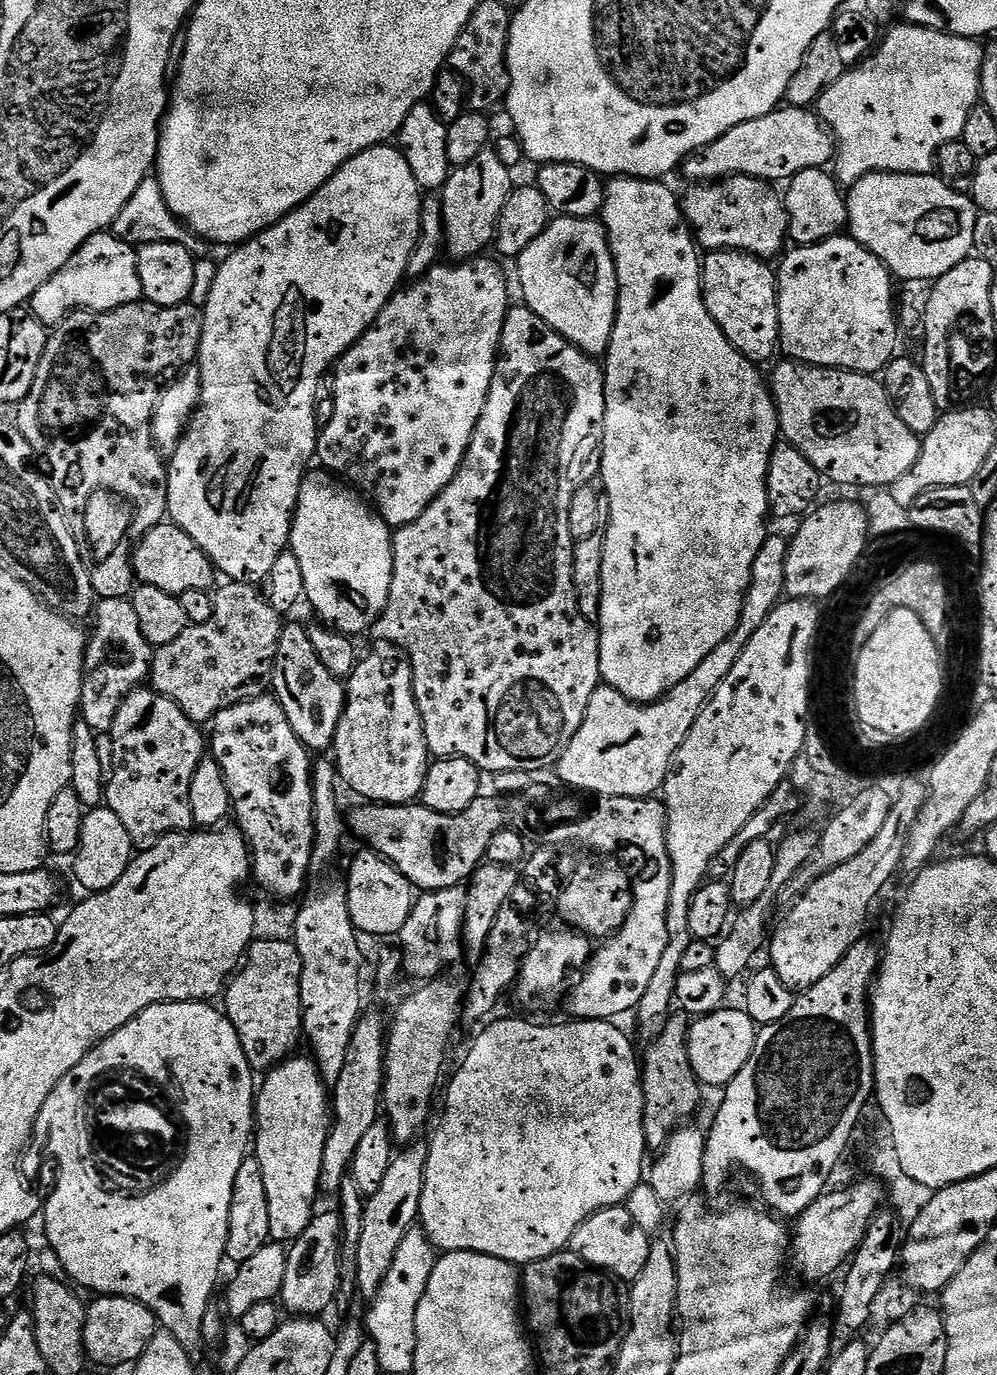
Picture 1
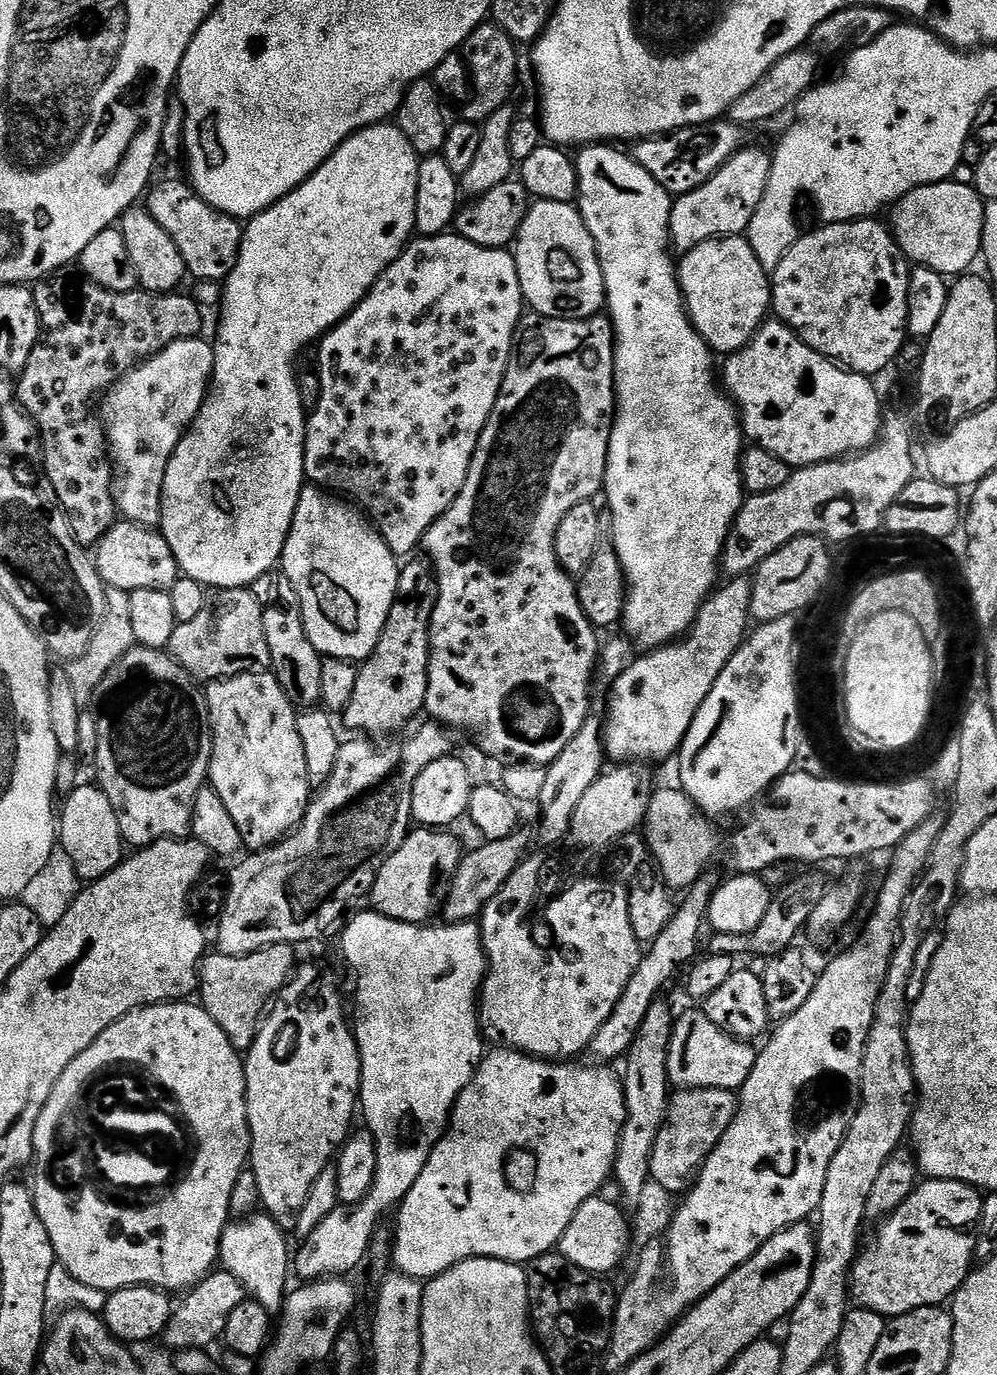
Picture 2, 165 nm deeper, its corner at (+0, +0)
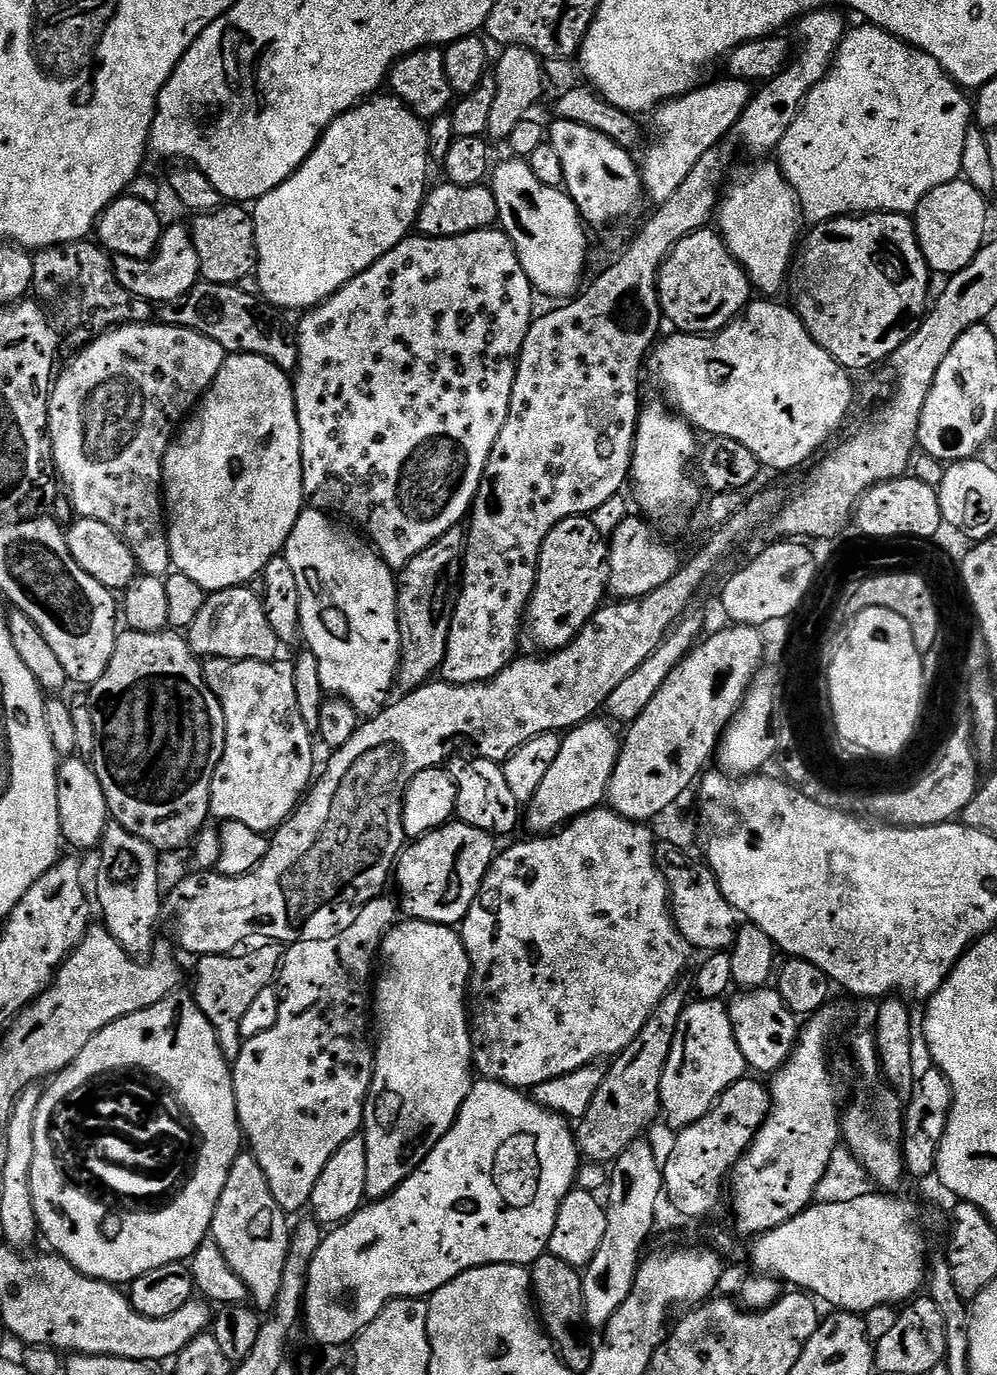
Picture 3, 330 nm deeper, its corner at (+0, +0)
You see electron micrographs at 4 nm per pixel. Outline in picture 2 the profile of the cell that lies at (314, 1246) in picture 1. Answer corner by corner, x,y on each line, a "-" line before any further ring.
375,910
367,911
357,911
343,925
338,939
353,974
357,976
354,1031
362,1066
358,1104
368,1123
365,1124
367,1131
371,1132
376,1143
378,1170
374,1174
374,1186
370,1186
370,1194
362,1198
362,1202
345,1204
326,1214
321,1225
301,1243
304,1245
300,1253
294,1256
294,1272
304,1282
340,1278
348,1274
344,1272
354,1271
363,1260
365,1263
372,1247
372,1237
381,1227
380,1219
403,1204
414,1182
418,1182
418,1174
422,1174
434,1146
443,1138
452,1119
452,1107
486,1055
478,997
488,970
488,957
484,955
479,923
447,923
444,928
432,928
398,922

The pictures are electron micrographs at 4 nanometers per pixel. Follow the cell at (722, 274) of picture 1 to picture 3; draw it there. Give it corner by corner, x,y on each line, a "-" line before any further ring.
701,230
682,238
666,258
660,268
660,277
656,283
656,292
660,295
660,310
665,321
673,324
675,331
689,336
706,336
722,332
724,327
735,320
748,307
754,296
754,289
744,273
744,267
732,257
728,247
719,235
712,230

